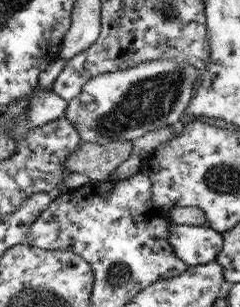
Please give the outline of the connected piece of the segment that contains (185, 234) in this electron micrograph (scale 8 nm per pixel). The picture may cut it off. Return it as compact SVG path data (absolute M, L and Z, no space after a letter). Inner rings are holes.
M170 226L168 241L176 256L189 266L206 265L223 247L223 235L206 226Z

